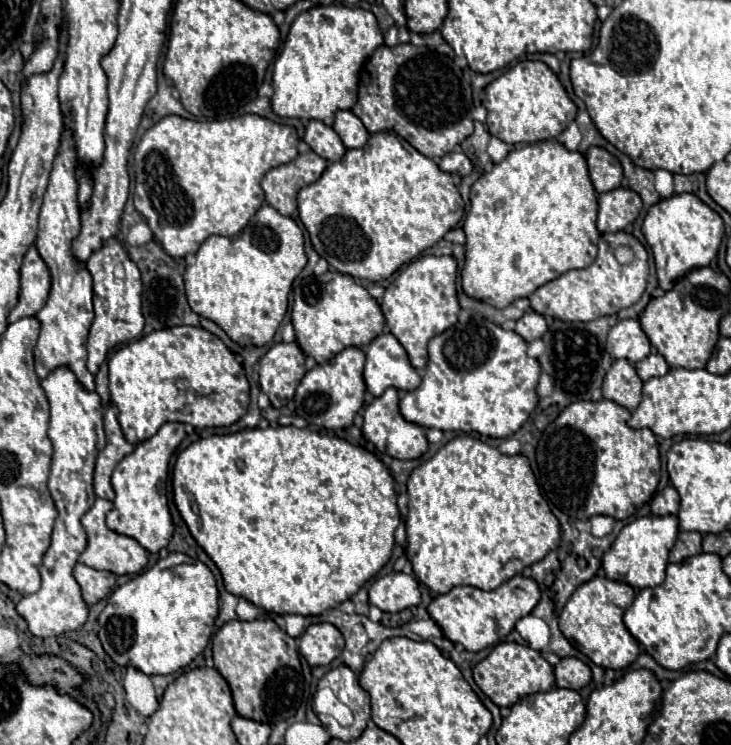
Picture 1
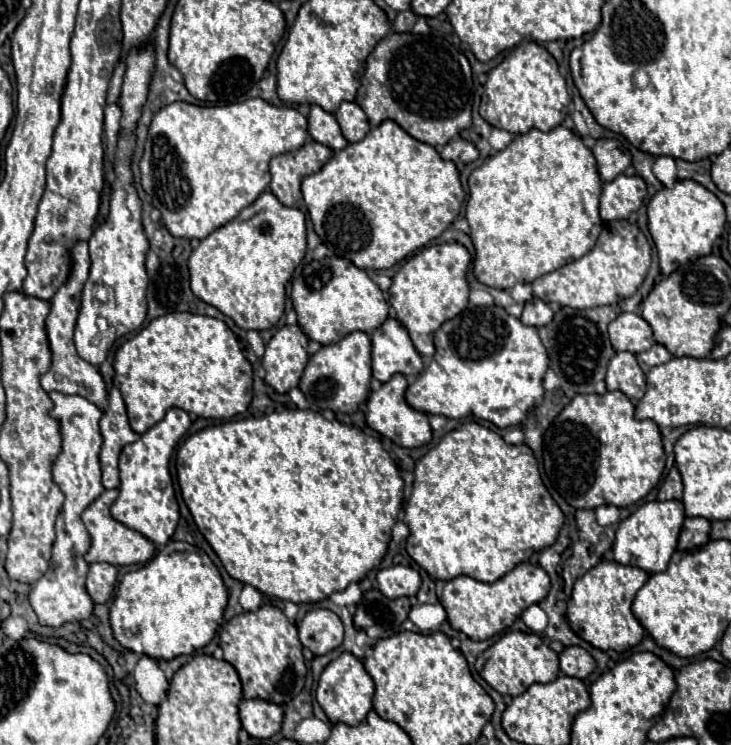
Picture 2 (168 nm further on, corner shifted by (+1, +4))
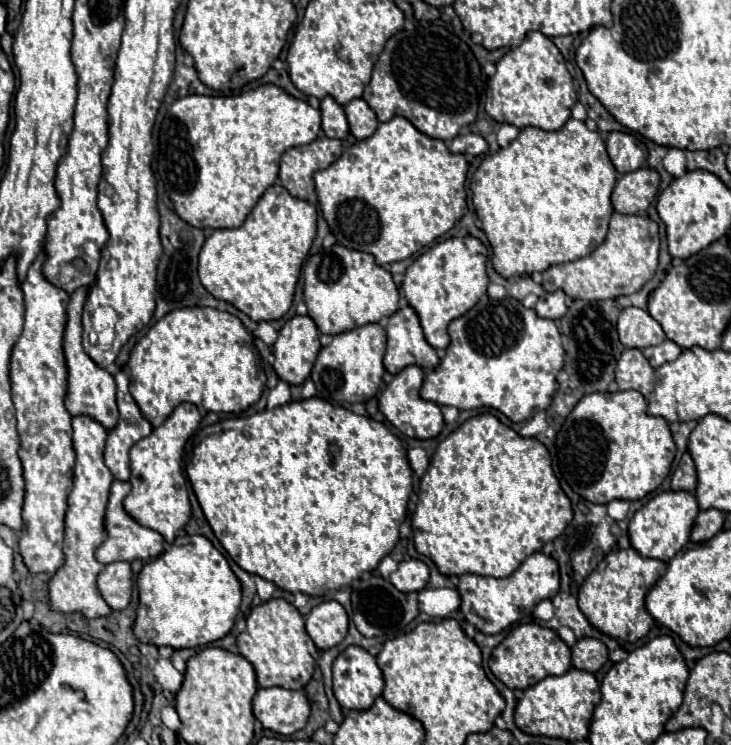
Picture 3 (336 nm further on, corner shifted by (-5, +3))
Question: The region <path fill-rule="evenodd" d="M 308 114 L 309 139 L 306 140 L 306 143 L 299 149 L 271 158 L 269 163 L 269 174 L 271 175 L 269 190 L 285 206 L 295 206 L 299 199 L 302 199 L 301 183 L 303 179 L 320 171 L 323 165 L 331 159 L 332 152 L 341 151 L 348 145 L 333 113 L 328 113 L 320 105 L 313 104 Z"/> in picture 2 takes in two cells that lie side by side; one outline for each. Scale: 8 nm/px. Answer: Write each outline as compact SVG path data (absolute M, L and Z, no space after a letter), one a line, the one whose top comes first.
M313 104L308 114L309 139L328 145L332 152L341 151L348 145L333 113L328 113L320 105Z
M308 139L299 149L271 158L269 190L283 205L295 206L302 199L303 179L320 171L331 157L332 149L328 145Z

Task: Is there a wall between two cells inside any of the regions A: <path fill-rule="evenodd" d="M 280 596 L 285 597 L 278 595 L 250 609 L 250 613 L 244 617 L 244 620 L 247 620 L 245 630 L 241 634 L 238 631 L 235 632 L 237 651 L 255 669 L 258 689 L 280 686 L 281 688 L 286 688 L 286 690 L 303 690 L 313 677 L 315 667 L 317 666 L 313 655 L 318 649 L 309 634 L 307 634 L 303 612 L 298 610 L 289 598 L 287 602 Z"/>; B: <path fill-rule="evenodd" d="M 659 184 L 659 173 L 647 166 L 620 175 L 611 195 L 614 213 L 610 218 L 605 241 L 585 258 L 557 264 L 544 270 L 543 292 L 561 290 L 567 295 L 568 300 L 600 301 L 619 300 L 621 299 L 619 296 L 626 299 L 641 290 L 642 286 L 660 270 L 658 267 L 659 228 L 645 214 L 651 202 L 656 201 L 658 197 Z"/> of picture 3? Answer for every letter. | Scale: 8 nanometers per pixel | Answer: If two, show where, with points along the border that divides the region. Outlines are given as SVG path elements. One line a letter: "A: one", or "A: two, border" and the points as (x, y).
A: one
B: two, border (614, 212), (629, 214), (644, 214)

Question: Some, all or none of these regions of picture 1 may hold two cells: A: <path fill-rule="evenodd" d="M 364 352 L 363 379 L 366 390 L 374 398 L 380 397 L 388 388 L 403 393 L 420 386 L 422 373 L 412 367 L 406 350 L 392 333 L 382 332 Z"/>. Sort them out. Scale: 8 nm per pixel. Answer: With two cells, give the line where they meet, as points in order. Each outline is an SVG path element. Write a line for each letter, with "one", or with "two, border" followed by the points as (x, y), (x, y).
A: one

